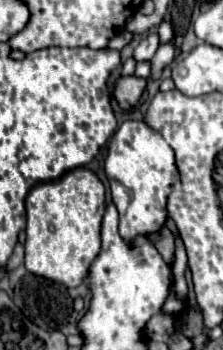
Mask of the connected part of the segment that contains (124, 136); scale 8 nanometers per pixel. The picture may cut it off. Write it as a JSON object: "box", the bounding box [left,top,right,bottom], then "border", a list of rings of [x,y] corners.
{"box":[104,120,180,242],"border":[[[128,120],[120,124],[108,144],[104,168],[112,202],[120,214],[120,236],[132,242],[136,236],[148,238],[150,234],[160,234],[168,220],[168,192],[180,182],[174,150],[164,142],[162,134],[152,130],[146,122]]]}

